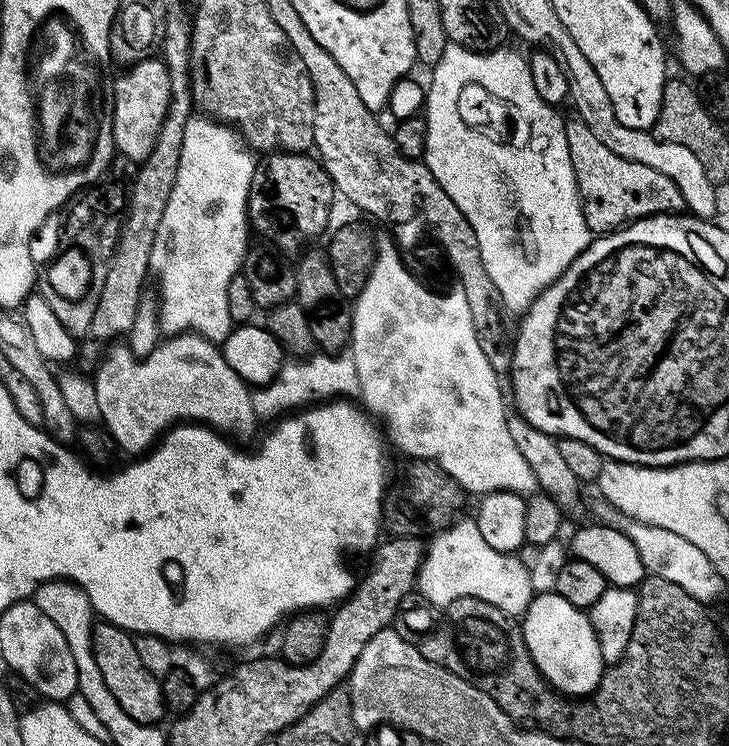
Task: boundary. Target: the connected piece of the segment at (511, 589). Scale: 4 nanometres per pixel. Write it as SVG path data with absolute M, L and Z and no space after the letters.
M457 519L444 532L437 532L431 537L420 564L418 592L429 605L446 606L458 598L478 598L498 606L508 616L523 617L533 598L532 583L528 573L529 565L523 564L519 555L494 550L482 538L475 519Z

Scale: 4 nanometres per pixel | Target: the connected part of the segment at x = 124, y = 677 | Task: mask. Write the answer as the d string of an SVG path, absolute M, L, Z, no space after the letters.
M107 622L93 623L92 649L94 662L98 662L98 670L102 670L102 682L106 682L106 690L118 698L118 706L122 706L122 710L126 710L134 722L159 725L160 719L166 716L162 680L150 674L150 670L146 670L146 665L138 659L133 633Z

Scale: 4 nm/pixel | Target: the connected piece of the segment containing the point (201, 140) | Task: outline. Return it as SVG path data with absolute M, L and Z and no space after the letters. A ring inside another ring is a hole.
M204 114L193 115L186 122L178 178L174 178L174 190L170 190L166 214L162 214L152 251L151 271L160 279L158 309L161 333L179 334L191 330L210 341L223 342L233 332L230 310L226 310L226 286L230 286L230 278L241 271L250 248L248 191L256 162L257 157L235 128Z

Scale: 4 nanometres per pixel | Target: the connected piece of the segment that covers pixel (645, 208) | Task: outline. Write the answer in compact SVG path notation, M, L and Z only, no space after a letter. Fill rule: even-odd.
M612 150L608 156L600 156L600 172L592 172L592 176L575 176L575 180L587 228L595 235L607 235L635 220L672 214L684 208L681 192L666 174L642 163L630 163ZM612 160L616 160L616 164L612 164Z

